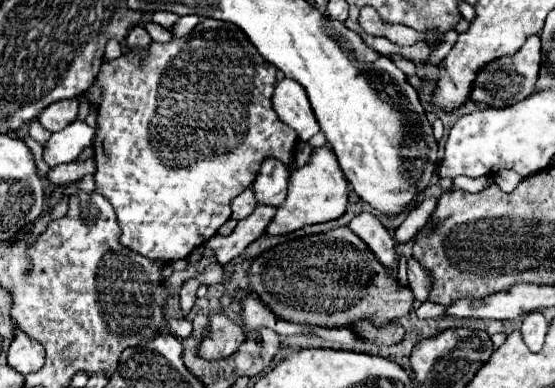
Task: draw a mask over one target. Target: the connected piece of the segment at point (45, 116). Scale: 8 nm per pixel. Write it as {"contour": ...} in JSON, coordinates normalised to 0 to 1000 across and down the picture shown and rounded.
{"contour":[[[119,255],[119,260],[105,260],[83,276],[83,286],[76,286],[68,312],[86,338],[101,343],[101,338],[112,338],[119,322],[133,317],[137,302],[141,302],[141,255]]]}

